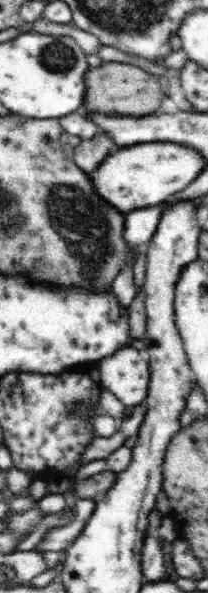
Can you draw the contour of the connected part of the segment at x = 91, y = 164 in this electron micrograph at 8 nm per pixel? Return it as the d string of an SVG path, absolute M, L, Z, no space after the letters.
M103 132L97 133L93 139L80 139L70 153L72 160L87 174L91 173L113 149L112 139Z

